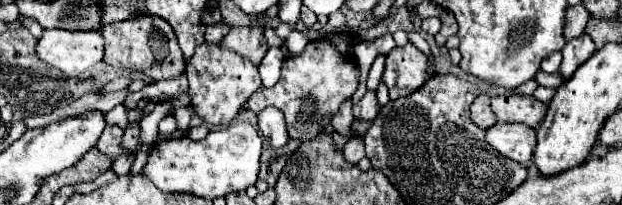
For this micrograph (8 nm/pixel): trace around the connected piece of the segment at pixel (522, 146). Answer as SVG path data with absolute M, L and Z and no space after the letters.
M497 123L487 129L487 143L513 161L531 161L537 143L535 129L523 123Z

